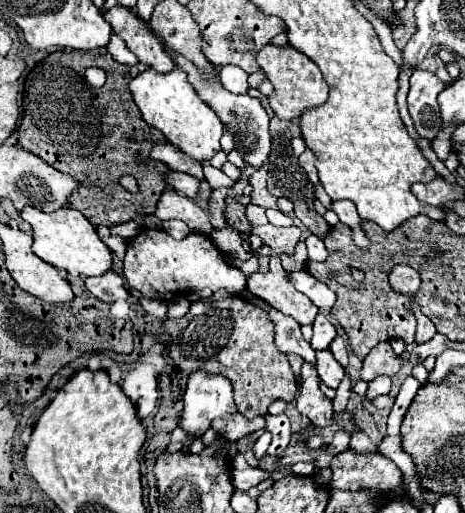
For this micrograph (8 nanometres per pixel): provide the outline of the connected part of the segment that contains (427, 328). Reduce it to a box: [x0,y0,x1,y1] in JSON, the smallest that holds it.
[416,312,437,344]

